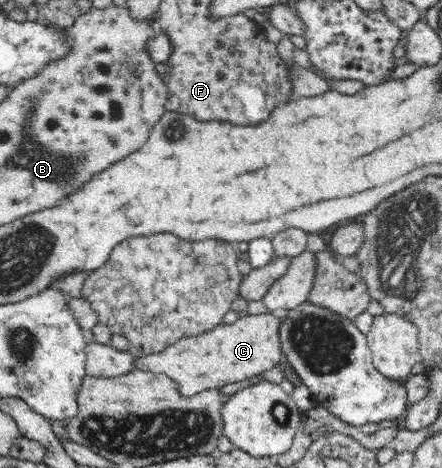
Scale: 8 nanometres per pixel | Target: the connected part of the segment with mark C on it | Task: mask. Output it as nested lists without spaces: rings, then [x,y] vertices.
[[[271,313],[249,314],[235,323],[221,323],[202,334],[185,336],[159,353],[138,353],[135,368],[173,378],[183,397],[190,398],[208,389],[220,390],[223,386],[258,376],[279,364],[282,354],[279,325],[281,319]]]

